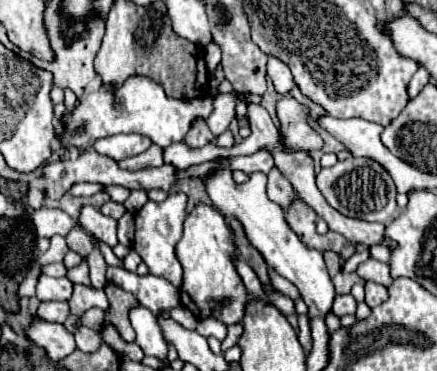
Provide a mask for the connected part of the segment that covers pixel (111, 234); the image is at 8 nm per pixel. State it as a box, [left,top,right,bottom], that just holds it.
[80,206,118,248]

